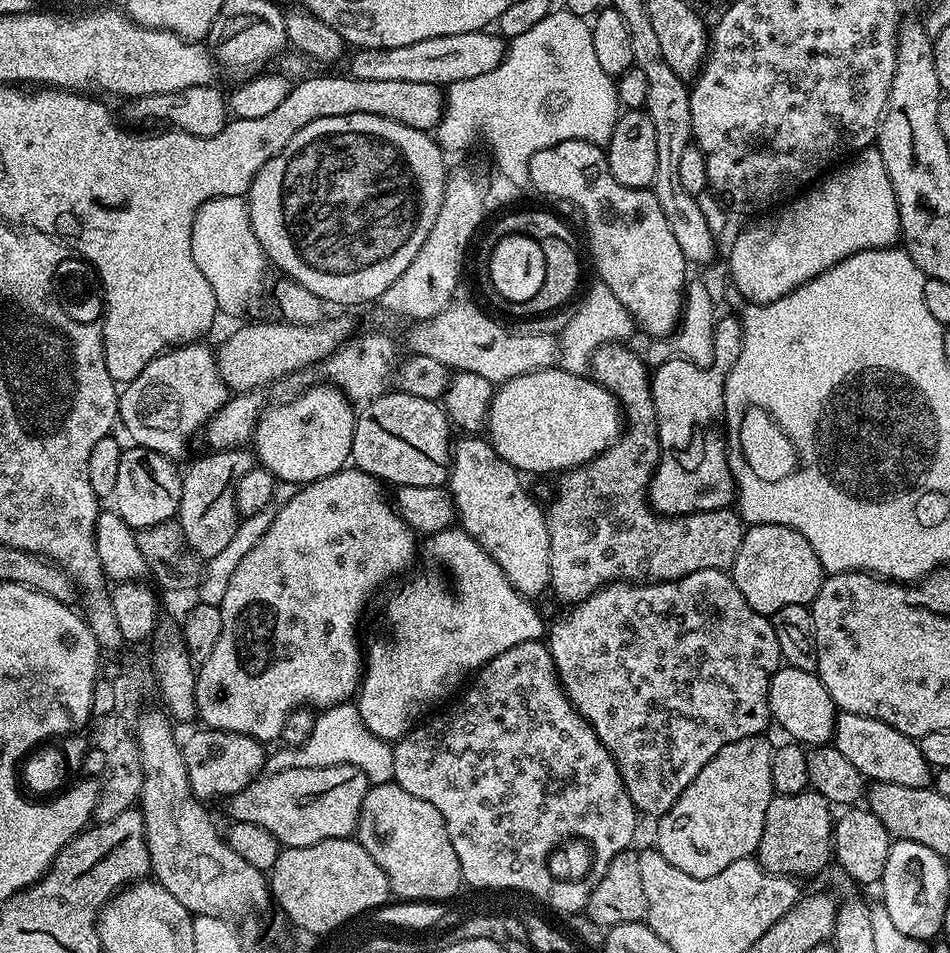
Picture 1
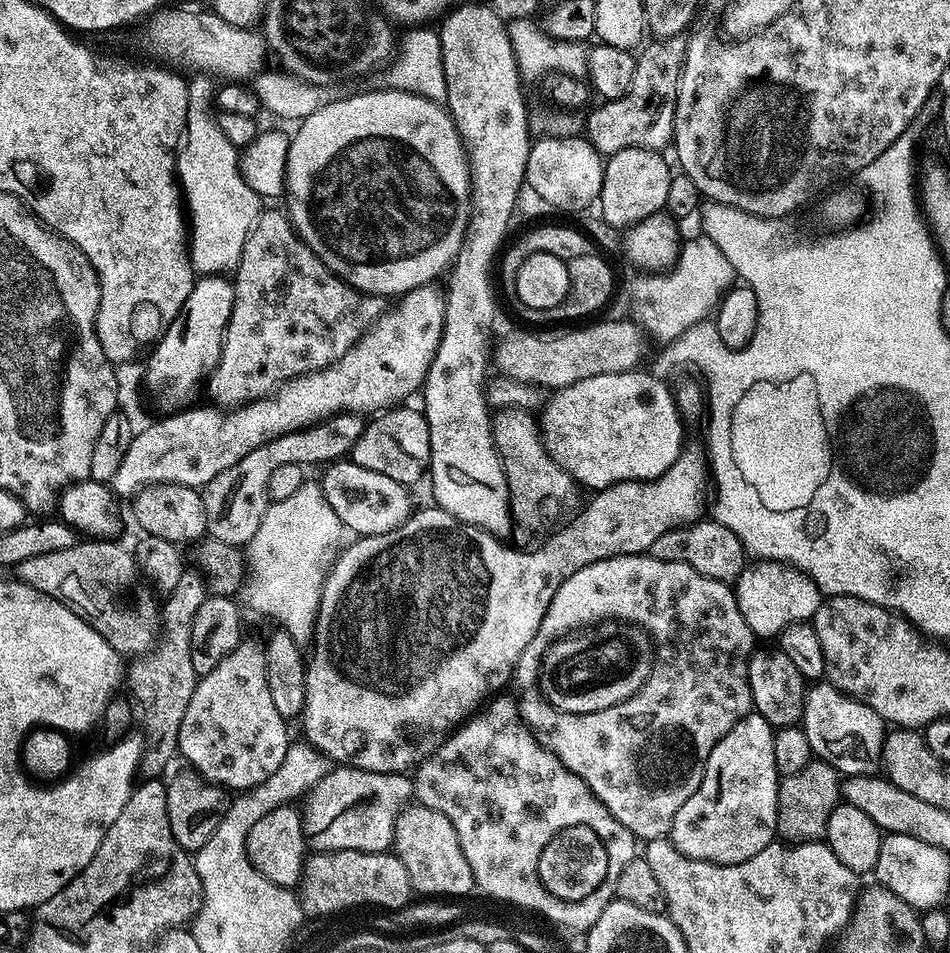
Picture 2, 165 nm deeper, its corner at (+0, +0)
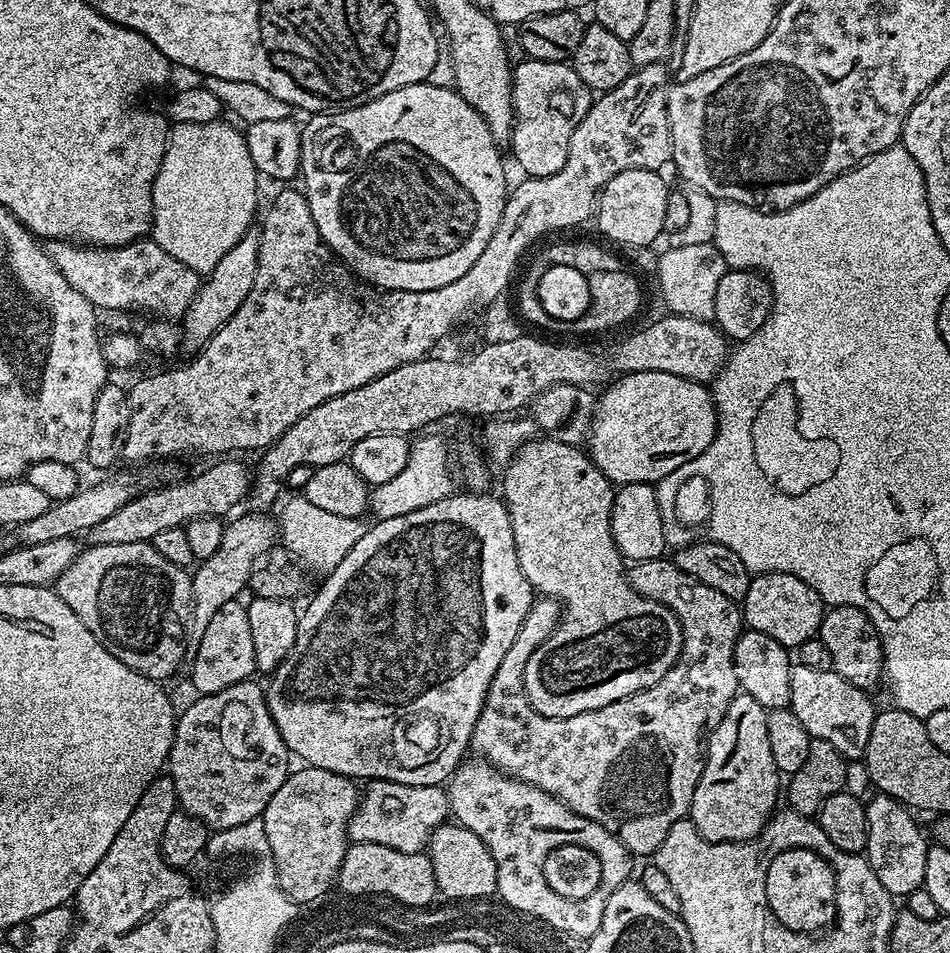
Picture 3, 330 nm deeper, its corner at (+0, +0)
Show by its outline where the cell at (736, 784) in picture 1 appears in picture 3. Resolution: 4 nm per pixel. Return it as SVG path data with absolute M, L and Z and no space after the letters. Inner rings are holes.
M740 692L730 702L726 714L722 714L722 722L718 722L708 737L708 755L704 758L702 778L694 790L690 819L698 834L710 842L743 844L755 841L777 811L776 795L782 792L782 774L778 766L774 766L774 753L770 750L770 737L766 731L767 717L763 706L750 694Z

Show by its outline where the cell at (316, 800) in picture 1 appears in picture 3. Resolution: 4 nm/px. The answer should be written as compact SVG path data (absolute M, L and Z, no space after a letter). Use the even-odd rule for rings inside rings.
M389 780L367 781L362 799L348 823L348 839L354 844L381 844L406 854L424 852L434 830L449 819L448 793L439 784L406 786Z

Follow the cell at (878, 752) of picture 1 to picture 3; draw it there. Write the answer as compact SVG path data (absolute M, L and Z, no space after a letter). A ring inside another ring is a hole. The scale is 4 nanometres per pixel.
M797 663L790 674L790 690L792 712L798 714L802 726L806 726L812 739L830 742L830 746L834 746L834 750L838 750L838 754L842 754L849 762L863 761L878 711L865 689L846 682L846 678L836 672L810 670L810 666Z

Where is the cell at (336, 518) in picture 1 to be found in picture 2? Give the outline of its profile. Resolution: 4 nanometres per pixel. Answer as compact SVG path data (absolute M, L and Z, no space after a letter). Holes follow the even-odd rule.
M241 642L239 646L225 660L218 662L218 666L214 666L214 670L210 670L210 674L199 677L196 682L196 689L190 698L190 706L186 706L186 714L182 718L182 726L178 730L178 742L180 743L178 752L181 757L185 756L198 771L202 772L207 781L225 786L227 789L247 790L256 788L270 778L270 774L274 774L274 770L278 770L278 766L282 766L282 758L286 758L286 750L290 743L288 737L289 725L282 718L282 714L278 714L278 710L274 710L274 698L270 698L270 686L268 685L268 662L264 657L265 649L256 644L248 644Z

